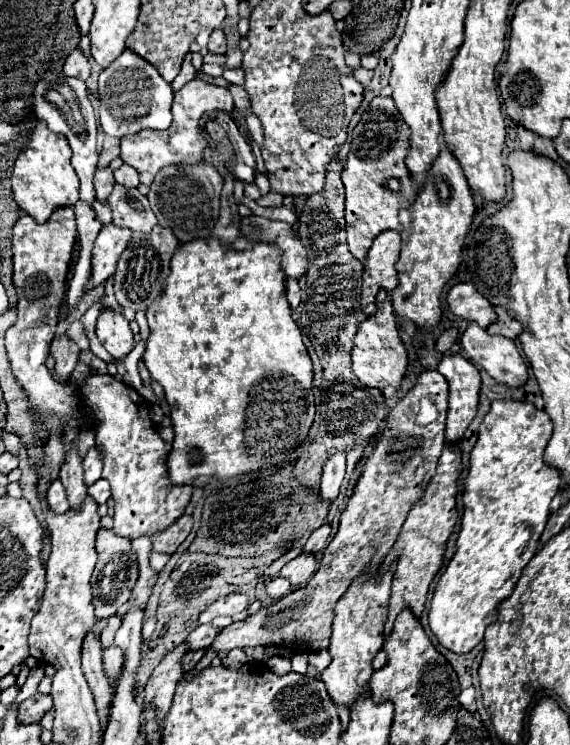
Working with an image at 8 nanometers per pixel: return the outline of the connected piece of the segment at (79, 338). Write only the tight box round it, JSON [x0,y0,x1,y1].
[67,322,89,352]

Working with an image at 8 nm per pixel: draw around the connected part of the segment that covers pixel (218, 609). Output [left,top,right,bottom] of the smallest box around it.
[199,594,249,624]

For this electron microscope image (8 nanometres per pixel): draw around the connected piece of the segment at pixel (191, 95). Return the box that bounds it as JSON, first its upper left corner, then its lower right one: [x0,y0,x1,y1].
[121,80,233,184]

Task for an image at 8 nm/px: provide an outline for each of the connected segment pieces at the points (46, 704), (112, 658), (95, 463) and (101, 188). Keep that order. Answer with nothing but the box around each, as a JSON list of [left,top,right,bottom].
[[17,692,51,724],[103,646,123,684],[83,446,103,486],[95,168,115,202]]

